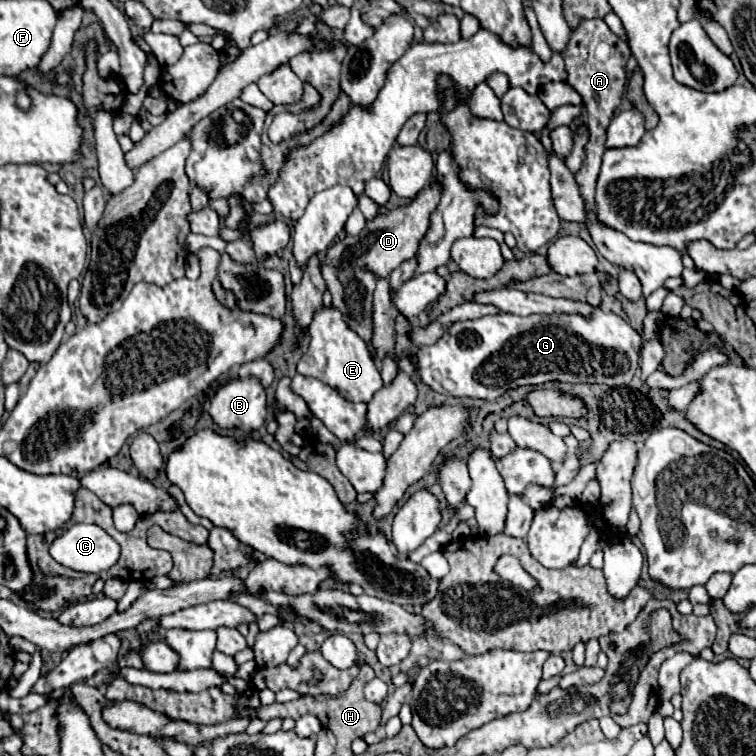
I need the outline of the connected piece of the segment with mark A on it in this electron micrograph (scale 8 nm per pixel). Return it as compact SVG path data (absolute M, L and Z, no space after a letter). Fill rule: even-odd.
M584 20L576 32L572 32L568 48L564 52L564 62L566 62L566 72L568 72L568 84L582 96L586 112L588 112L588 144L584 148L584 162L582 168L576 172L576 182L580 188L580 194L586 202L586 214L592 214L594 210L594 186L596 186L596 176L600 172L600 158L606 150L606 128L614 116L622 94L626 86L626 62L630 58L630 48L624 40L620 40L604 20ZM606 44L610 54L606 60L596 58L596 46Z

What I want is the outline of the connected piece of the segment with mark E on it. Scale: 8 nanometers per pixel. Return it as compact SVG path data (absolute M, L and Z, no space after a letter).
M322 308L316 312L310 324L310 346L308 352L298 362L298 372L302 376L316 378L332 388L350 402L370 402L374 392L382 388L382 378L374 360L366 348L366 344L344 324L340 312L336 308Z

